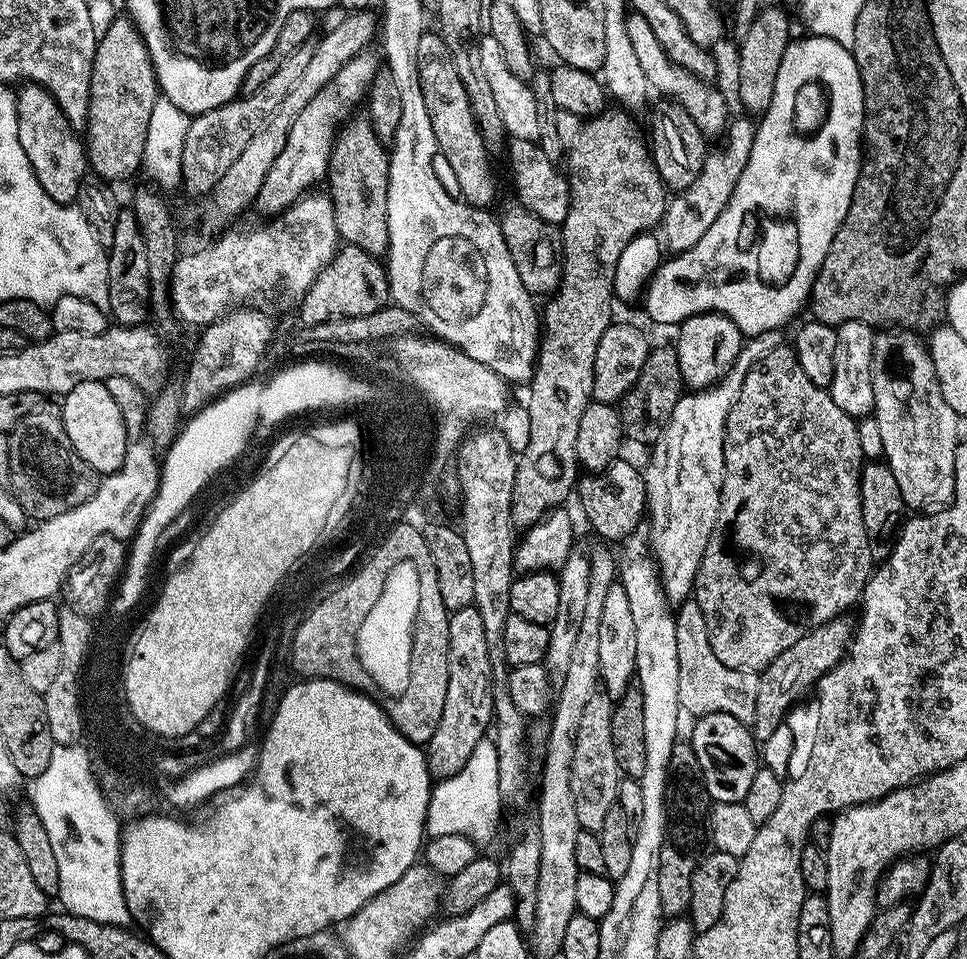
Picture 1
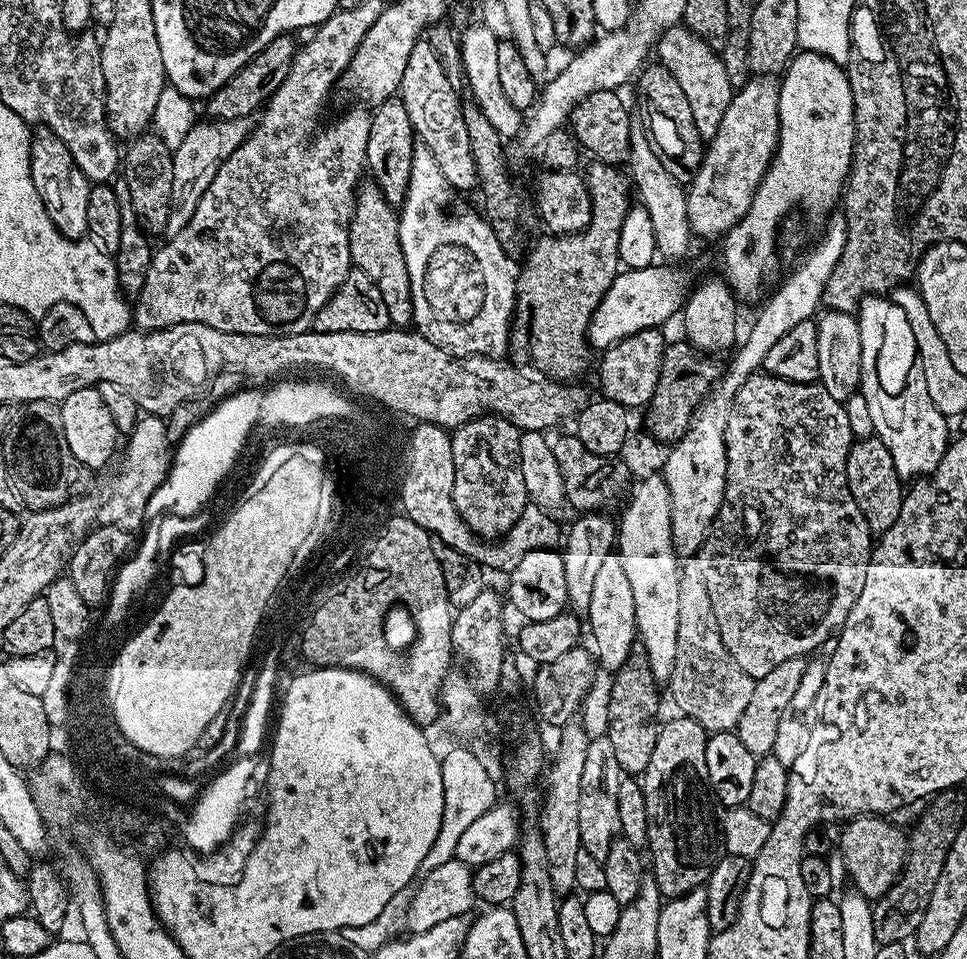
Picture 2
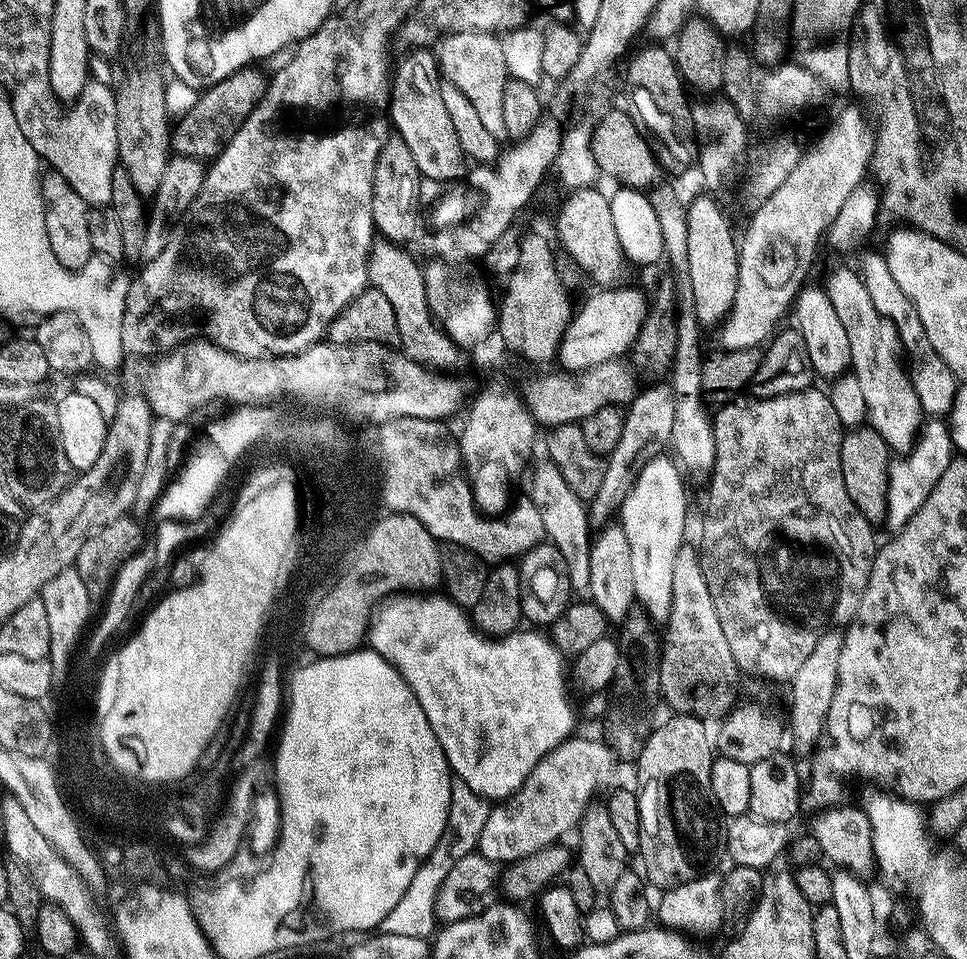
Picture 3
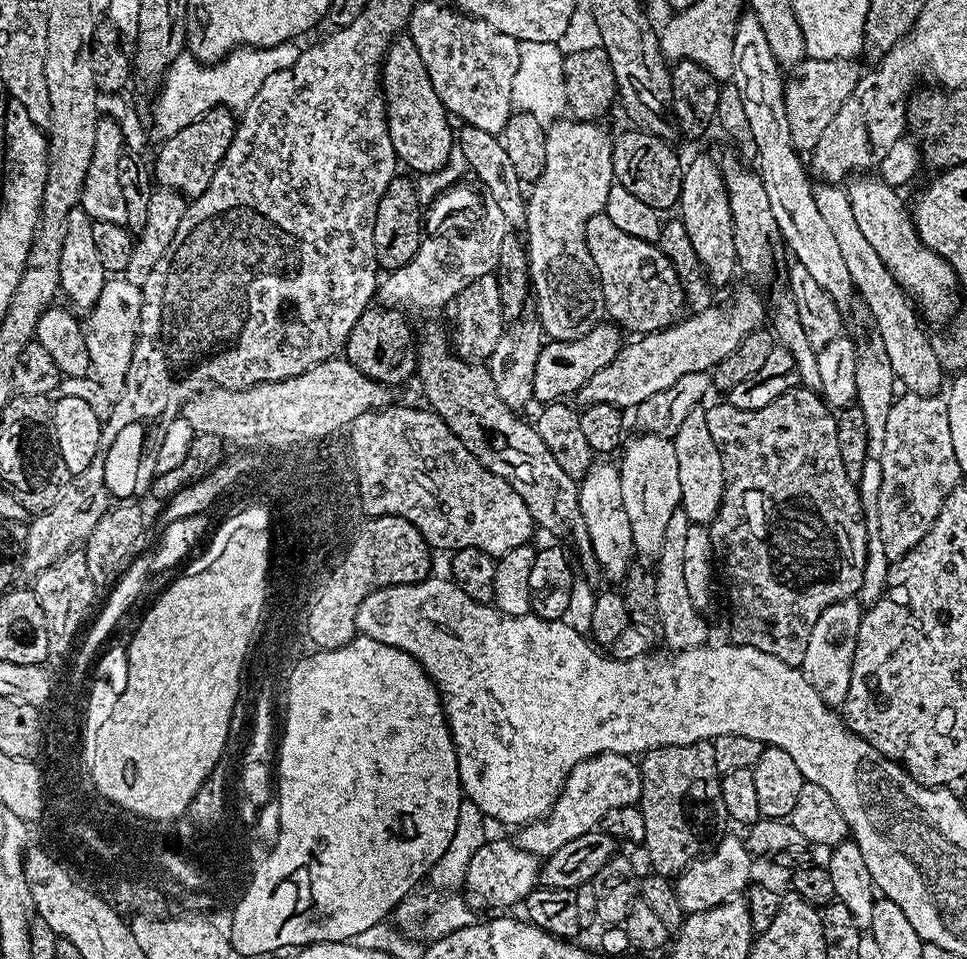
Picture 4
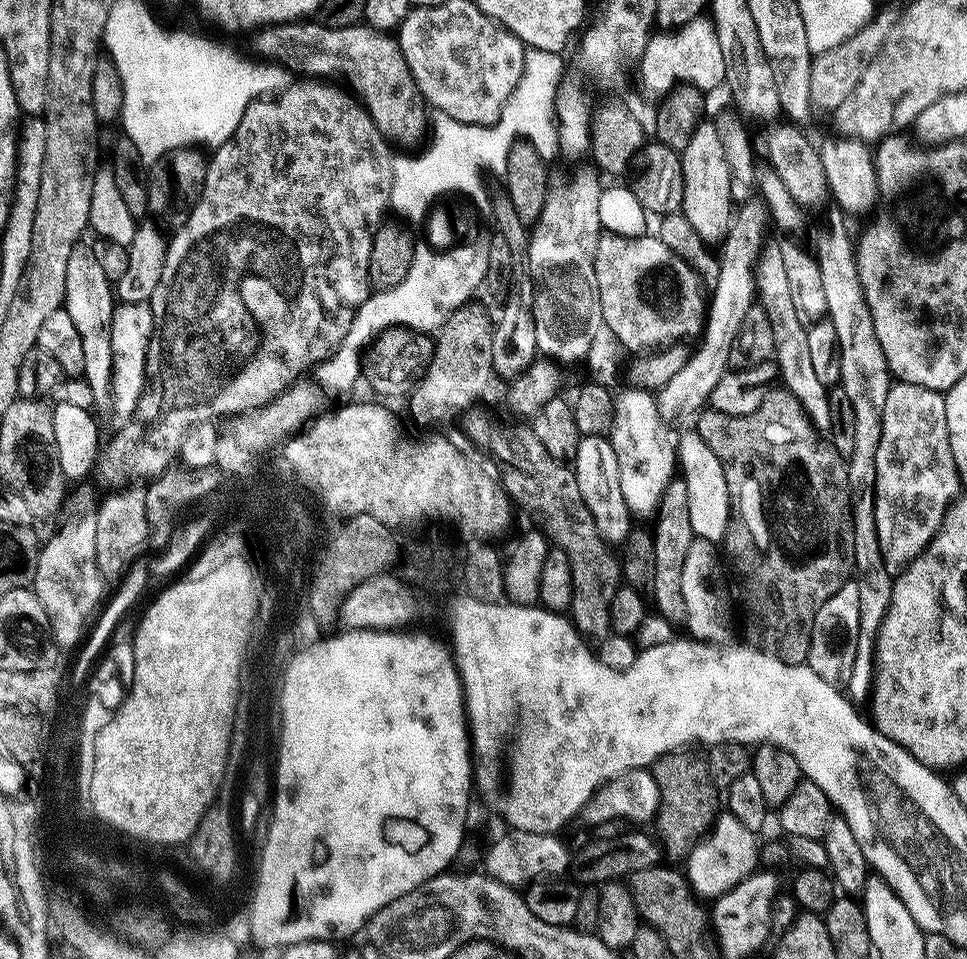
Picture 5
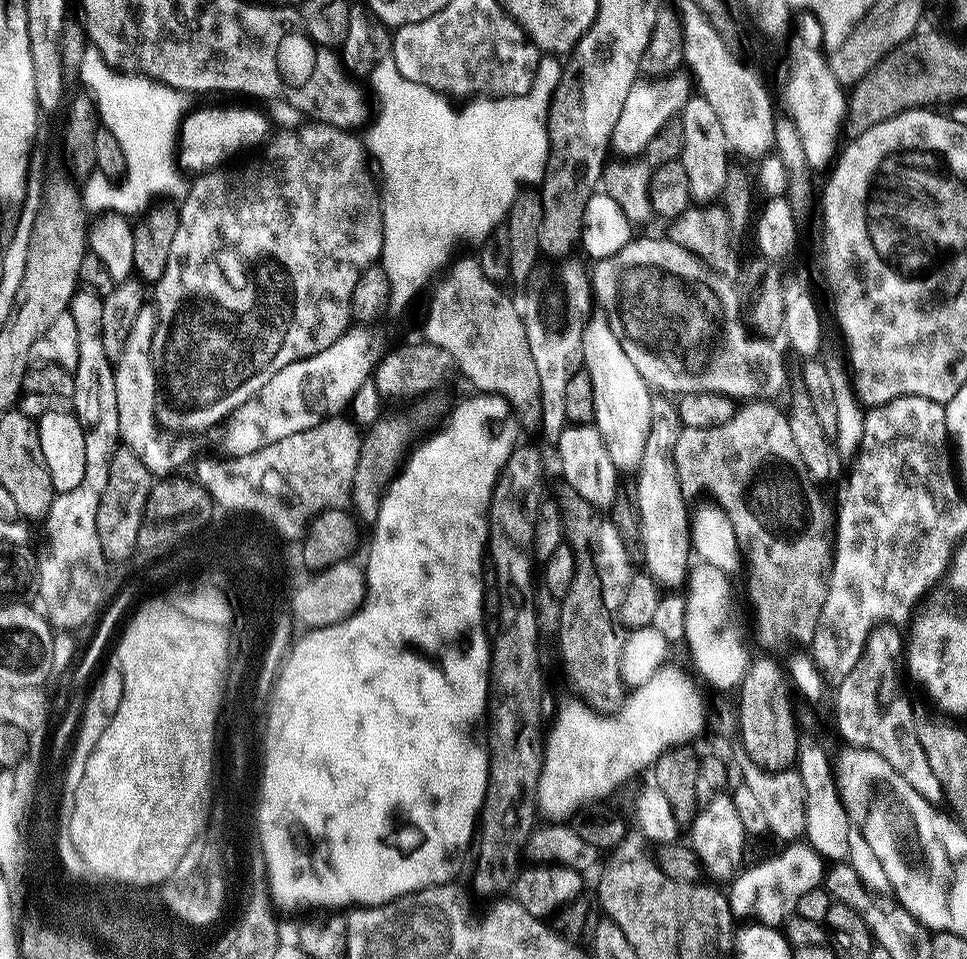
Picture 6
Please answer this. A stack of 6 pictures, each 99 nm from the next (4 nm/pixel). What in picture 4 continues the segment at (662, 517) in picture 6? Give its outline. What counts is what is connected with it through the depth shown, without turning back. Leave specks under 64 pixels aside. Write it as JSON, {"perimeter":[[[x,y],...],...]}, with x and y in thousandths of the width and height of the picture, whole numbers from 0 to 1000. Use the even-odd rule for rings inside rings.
{"perimeter":[[[704,532],[693,536],[693,544],[689,544],[689,561],[685,561],[685,569],[676,584],[676,595],[679,609],[680,626],[680,659],[687,662],[692,677],[723,676],[732,663],[732,651],[724,647],[725,635],[719,634],[714,624],[714,615],[709,615],[709,603],[705,599],[707,593],[709,553],[714,543],[709,535]]]}

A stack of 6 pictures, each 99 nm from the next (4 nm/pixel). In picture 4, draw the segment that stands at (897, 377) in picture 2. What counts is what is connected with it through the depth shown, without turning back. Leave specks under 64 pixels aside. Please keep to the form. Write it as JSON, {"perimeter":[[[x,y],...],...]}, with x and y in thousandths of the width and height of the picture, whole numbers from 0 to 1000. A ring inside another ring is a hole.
{"perimeter":[[[799,94],[793,105],[785,109],[784,116],[784,121],[780,119],[776,123],[776,132],[784,153],[782,179],[795,203],[802,238],[807,241],[812,258],[816,258],[823,267],[822,272],[831,276],[841,287],[842,294],[858,307],[858,311],[871,325],[875,325],[885,311],[881,288],[874,276],[861,241],[846,218],[841,202],[842,192],[836,186],[837,178],[834,173],[831,175],[828,162],[819,151],[810,95]]]}

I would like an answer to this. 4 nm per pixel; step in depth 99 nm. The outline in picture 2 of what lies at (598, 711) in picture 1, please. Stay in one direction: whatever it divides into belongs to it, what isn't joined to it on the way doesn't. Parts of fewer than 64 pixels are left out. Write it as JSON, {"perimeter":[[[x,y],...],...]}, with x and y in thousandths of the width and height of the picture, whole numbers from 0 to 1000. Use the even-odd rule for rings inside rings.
{"perimeter":[[[620,765],[616,772],[609,771],[606,782],[606,799],[602,799],[602,824],[598,828],[598,870],[600,883],[611,894],[625,898],[632,879],[642,871],[639,851],[639,822],[643,804],[638,787],[631,778],[629,769]]]}

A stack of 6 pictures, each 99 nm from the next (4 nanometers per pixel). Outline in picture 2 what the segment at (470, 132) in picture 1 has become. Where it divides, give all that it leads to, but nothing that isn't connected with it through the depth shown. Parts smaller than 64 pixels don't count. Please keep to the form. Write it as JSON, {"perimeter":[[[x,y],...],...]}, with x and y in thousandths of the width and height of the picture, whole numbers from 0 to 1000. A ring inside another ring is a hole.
{"perimeter":[[[436,40],[424,52],[424,65],[420,65],[420,73],[416,77],[412,103],[420,111],[420,119],[424,119],[426,131],[431,143],[443,151],[449,165],[453,165],[453,173],[461,188],[469,198],[476,196],[484,200],[493,195],[492,170],[486,152],[486,140],[482,140],[482,127],[478,103],[474,93],[465,88],[453,58]]]}

